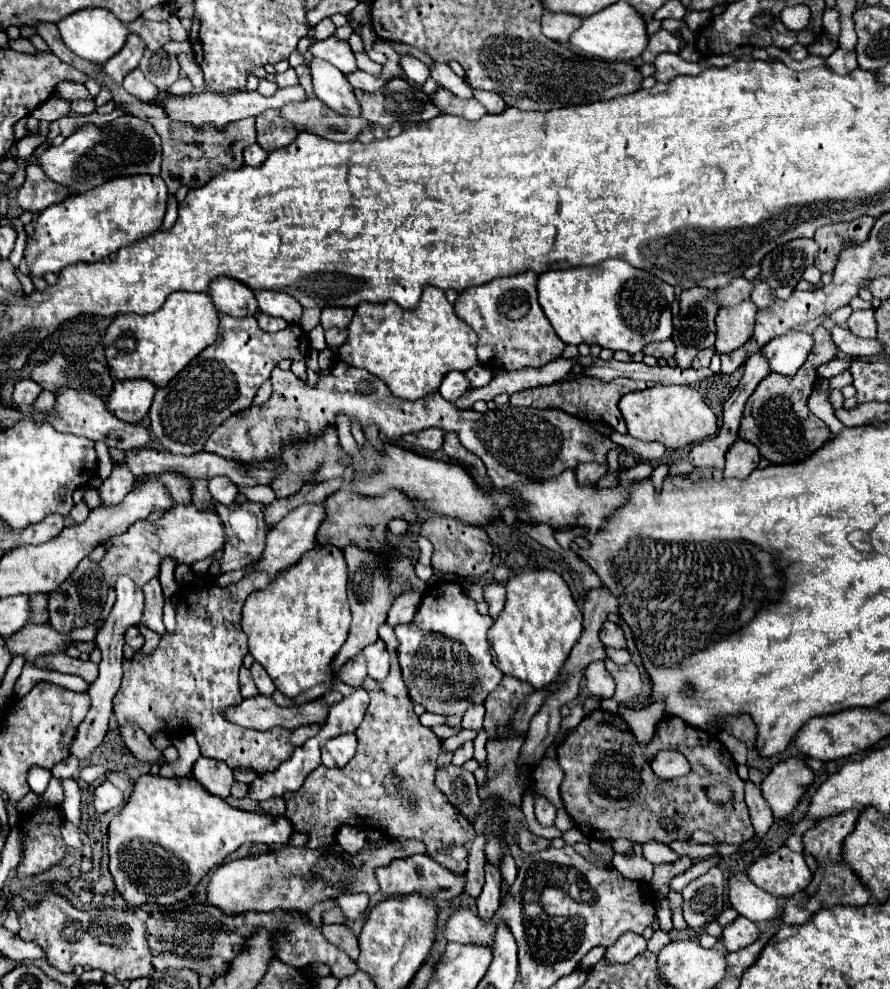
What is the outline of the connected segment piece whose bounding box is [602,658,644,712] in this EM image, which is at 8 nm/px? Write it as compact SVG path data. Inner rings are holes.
M606 658L606 668L612 672L614 680L616 680L616 696L610 700L602 700L602 708L608 712L610 710L616 712L616 706L636 702L640 698L640 692L644 686L638 666L632 662L626 666L616 666L610 658Z

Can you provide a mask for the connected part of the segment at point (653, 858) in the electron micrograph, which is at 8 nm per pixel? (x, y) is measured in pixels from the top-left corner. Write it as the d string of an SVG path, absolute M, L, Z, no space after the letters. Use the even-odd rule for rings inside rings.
M648 842L642 846L644 852L642 856L652 862L652 864L662 864L662 862L674 862L678 860L679 855L673 851L668 845L658 842Z

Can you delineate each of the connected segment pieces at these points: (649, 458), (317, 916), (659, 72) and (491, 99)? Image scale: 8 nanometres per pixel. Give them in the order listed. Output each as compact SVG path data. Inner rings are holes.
M612 432L610 438L622 446L624 450L630 450L632 454L636 454L640 460L644 462L660 462L666 454L666 448L660 444L660 442L644 442L644 440L636 440L636 438L630 438L628 434L622 436L618 432Z
M326 900L326 902L322 902L322 904L316 904L316 906L313 906L313 908L306 913L316 928L322 927L322 912L324 912L326 908L330 908L330 906L334 906L334 900Z
M660 54L656 60L654 60L654 66L656 66L656 80L658 82L670 82L674 80L676 76L682 76L682 74L688 74L688 76L698 76L700 72L704 72L708 66L702 64L702 62L686 62L682 60L678 54Z
M472 89L474 98L478 100L481 104L486 106L486 110L488 112L500 112L500 110L504 110L506 106L504 106L504 100L498 96L498 94L492 94L492 92Z

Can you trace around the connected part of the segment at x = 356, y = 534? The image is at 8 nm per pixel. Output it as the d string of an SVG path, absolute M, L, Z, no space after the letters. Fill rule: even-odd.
M344 482L342 488L326 500L326 512L328 516L322 522L322 528L318 530L318 544L330 542L332 546L338 548L344 548L346 544L354 544L354 542L362 544L364 548L366 544L370 544L370 540L382 540L384 536L382 528L386 528L392 518L404 518L408 522L416 518L414 502L402 490L390 488L380 496L364 496L352 488L352 482L348 486Z

